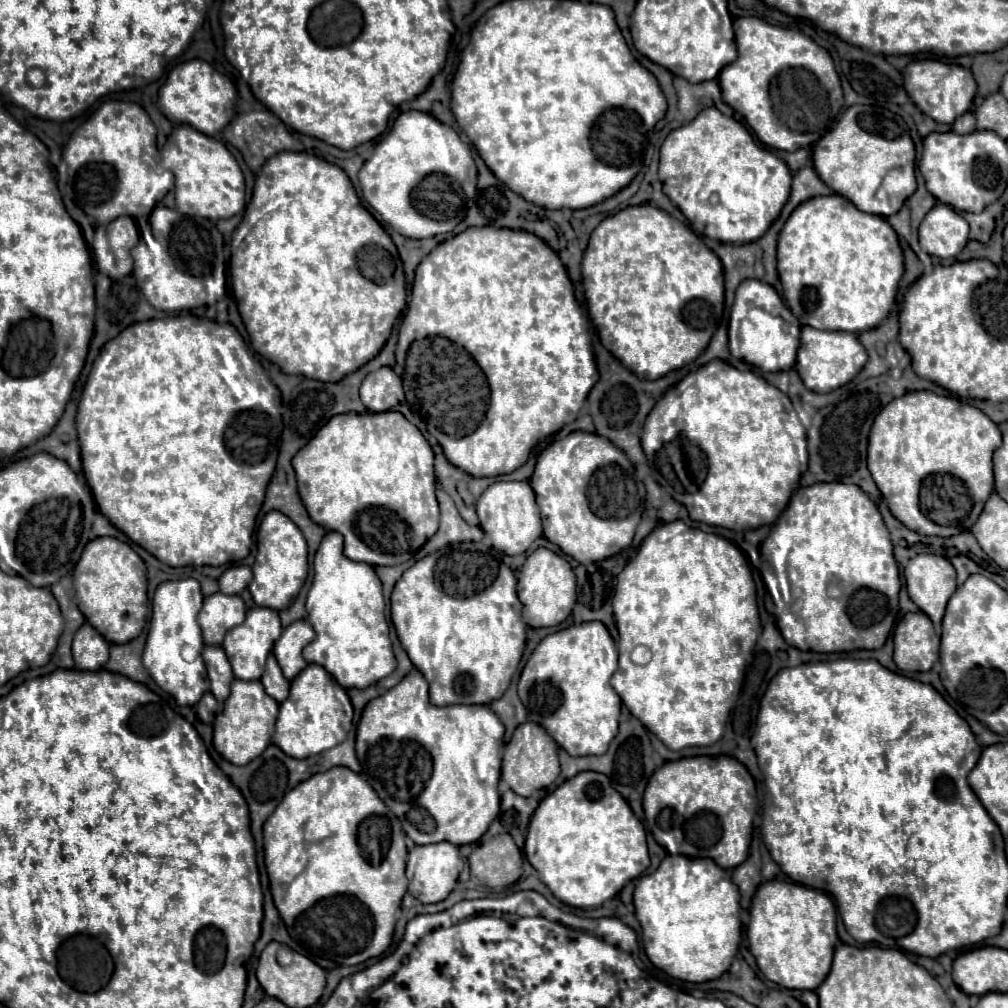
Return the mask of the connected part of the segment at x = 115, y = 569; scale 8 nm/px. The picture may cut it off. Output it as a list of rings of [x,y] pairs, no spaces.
[[[98,537],[86,545],[86,551],[82,553],[82,559],[74,567],[74,599],[80,611],[84,613],[86,621],[108,641],[108,643],[128,643],[136,639],[150,614],[148,601],[148,581],[146,577],[146,565],[140,559],[140,555],[124,541],[118,541],[116,537]]]

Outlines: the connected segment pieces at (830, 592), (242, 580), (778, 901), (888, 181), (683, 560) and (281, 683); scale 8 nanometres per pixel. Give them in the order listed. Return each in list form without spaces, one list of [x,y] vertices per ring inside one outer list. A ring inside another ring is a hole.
[[[819,482],[812,487],[800,487],[784,513],[778,517],[772,533],[761,544],[761,575],[772,597],[776,611],[776,625],[786,639],[788,645],[798,647],[802,651],[818,651],[818,653],[842,653],[842,651],[854,651],[854,649],[880,649],[886,641],[886,637],[892,634],[896,615],[898,615],[898,593],[900,593],[900,571],[892,553],[892,541],[890,533],[882,521],[882,515],[874,501],[858,487],[858,485],[846,485],[840,482]]]
[[[234,565],[218,579],[220,591],[226,595],[240,595],[252,579],[252,569],[246,565]]]
[[[764,883],[750,909],[748,943],[758,969],[774,983],[788,989],[814,991],[830,971],[836,935],[836,907],[824,893],[794,883]]]
[[[848,107],[838,125],[816,143],[812,159],[820,179],[864,213],[890,217],[916,191],[916,151],[908,127],[900,115],[882,107]]]
[[[684,521],[660,523],[618,575],[611,604],[620,635],[620,659],[610,685],[622,703],[668,749],[678,751],[684,747],[714,745],[724,733],[730,709],[740,695],[745,669],[754,659],[758,635],[762,631],[756,607],[756,585],[746,555],[728,539],[688,527]],[[638,645],[650,649],[652,659],[648,665],[630,661],[630,653]]]
[[[270,655],[270,659],[266,661],[266,669],[264,669],[264,675],[260,681],[272,699],[276,699],[278,703],[282,703],[282,699],[286,699],[286,695],[290,691],[290,681],[282,675],[282,669],[278,667],[278,661],[274,659],[274,655]]]

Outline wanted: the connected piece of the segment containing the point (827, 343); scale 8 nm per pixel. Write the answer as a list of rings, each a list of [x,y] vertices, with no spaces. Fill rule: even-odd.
[[[802,327],[802,341],[796,359],[796,371],[800,373],[804,385],[816,393],[830,393],[848,381],[852,381],[868,359],[866,349],[854,333],[844,331],[822,331],[814,327]]]

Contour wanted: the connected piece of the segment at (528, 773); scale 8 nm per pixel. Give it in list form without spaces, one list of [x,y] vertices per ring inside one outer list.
[[[522,723],[516,731],[512,741],[506,745],[504,761],[502,761],[502,781],[508,783],[512,791],[522,797],[530,797],[534,791],[544,789],[556,781],[560,775],[560,761],[558,761],[558,745],[552,735],[538,723]]]

